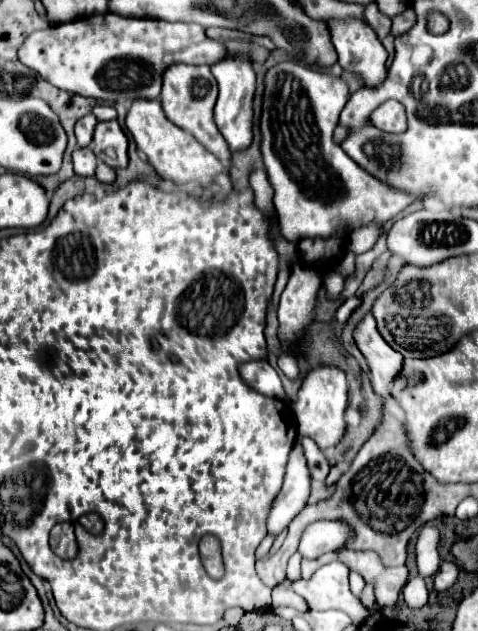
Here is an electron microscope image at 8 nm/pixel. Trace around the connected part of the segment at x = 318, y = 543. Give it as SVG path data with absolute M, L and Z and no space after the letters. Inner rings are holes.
M314 521L304 529L298 551L306 559L318 559L328 551L344 549L352 539L354 529L346 521Z

